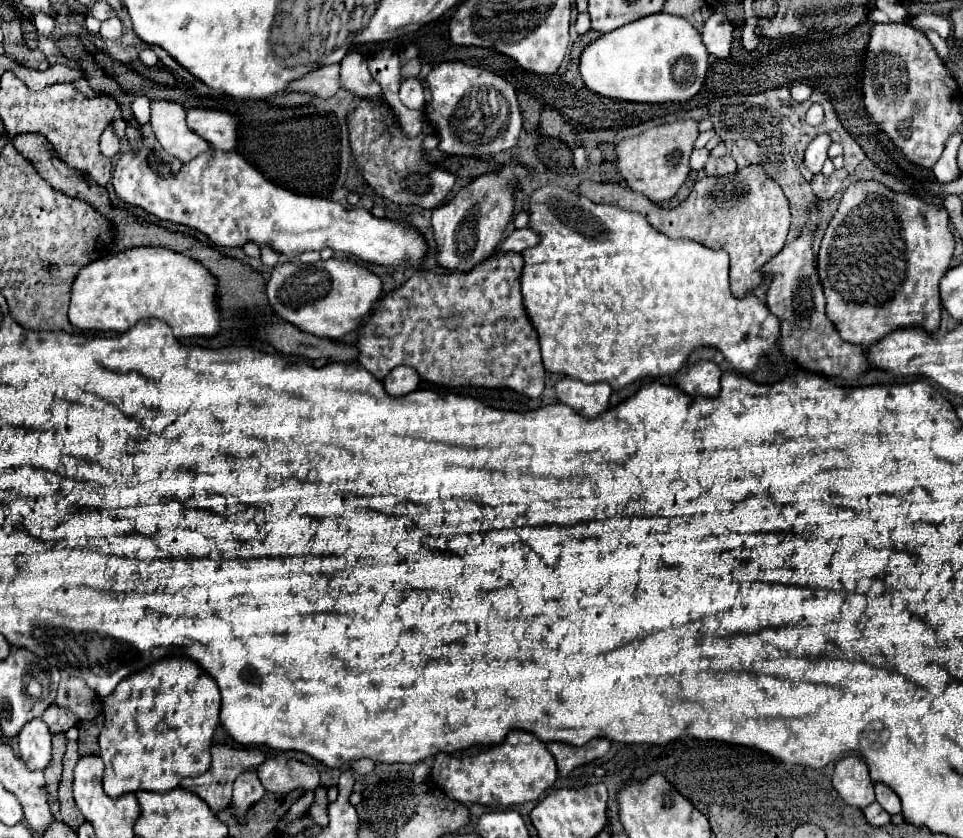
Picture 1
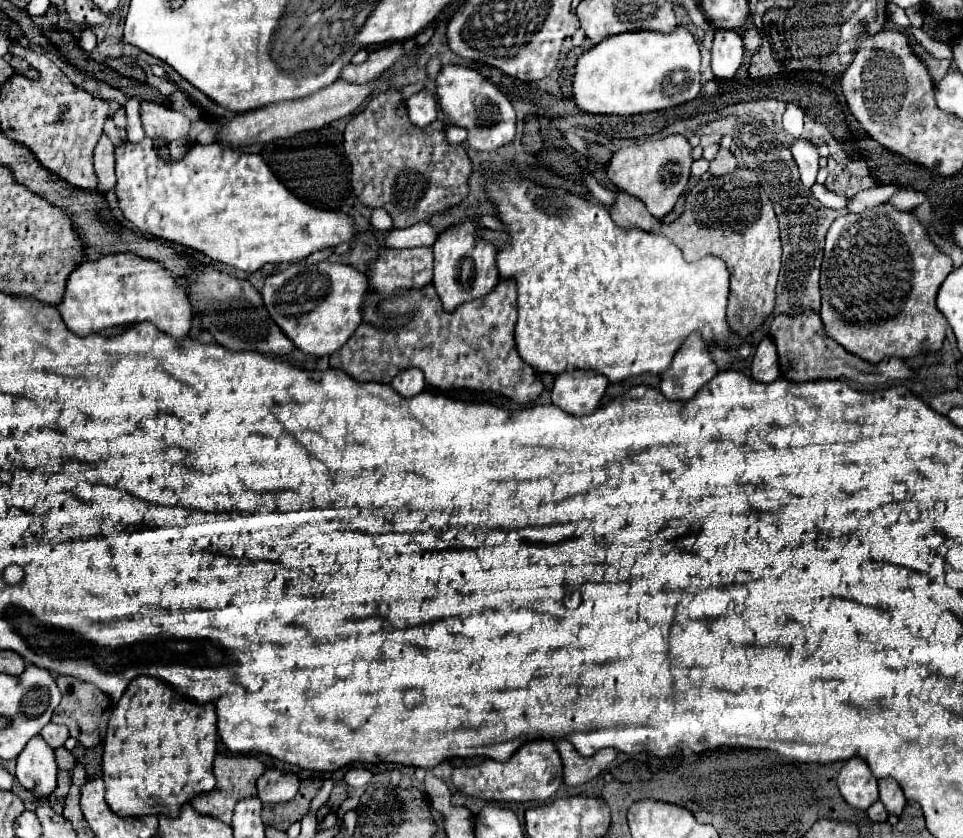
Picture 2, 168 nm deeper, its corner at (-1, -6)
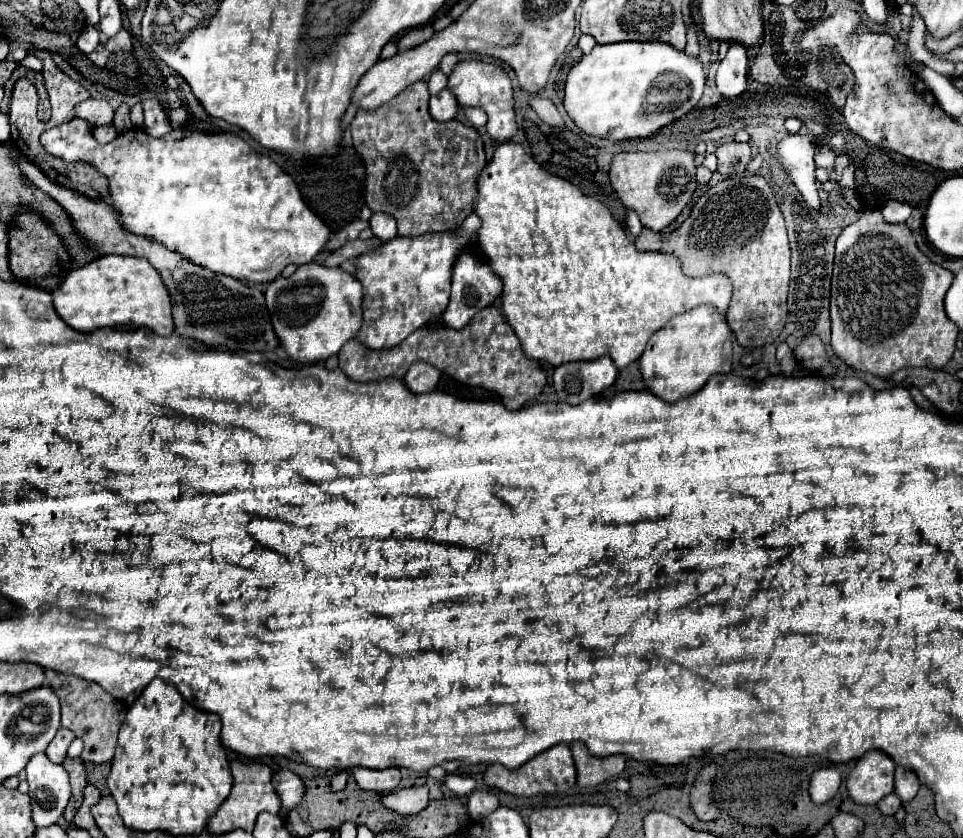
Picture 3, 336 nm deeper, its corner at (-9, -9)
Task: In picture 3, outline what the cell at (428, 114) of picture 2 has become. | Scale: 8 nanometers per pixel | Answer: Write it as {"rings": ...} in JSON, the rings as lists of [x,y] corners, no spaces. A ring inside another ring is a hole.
{"rings":[[[450,89],[440,91],[438,95],[430,97],[430,115],[436,121],[450,121],[458,115],[458,101],[454,101],[454,93],[450,93]]]}

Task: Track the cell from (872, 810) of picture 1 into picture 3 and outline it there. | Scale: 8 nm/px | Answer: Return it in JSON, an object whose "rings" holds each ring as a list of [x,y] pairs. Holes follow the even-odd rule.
{"rings":[[[890,793],[890,795],[886,795],[882,801],[878,801],[878,809],[880,809],[884,815],[894,815],[894,813],[900,809],[900,805],[902,805],[902,801],[900,801],[900,797],[898,797],[896,793]]]}

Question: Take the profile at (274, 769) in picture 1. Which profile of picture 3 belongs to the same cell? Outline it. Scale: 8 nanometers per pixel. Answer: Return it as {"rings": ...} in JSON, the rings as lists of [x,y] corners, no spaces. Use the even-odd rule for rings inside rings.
{"rings":[[[280,769],[278,773],[274,773],[272,783],[274,783],[276,793],[282,799],[282,811],[280,811],[280,815],[284,817],[304,797],[304,783],[290,769]]]}

